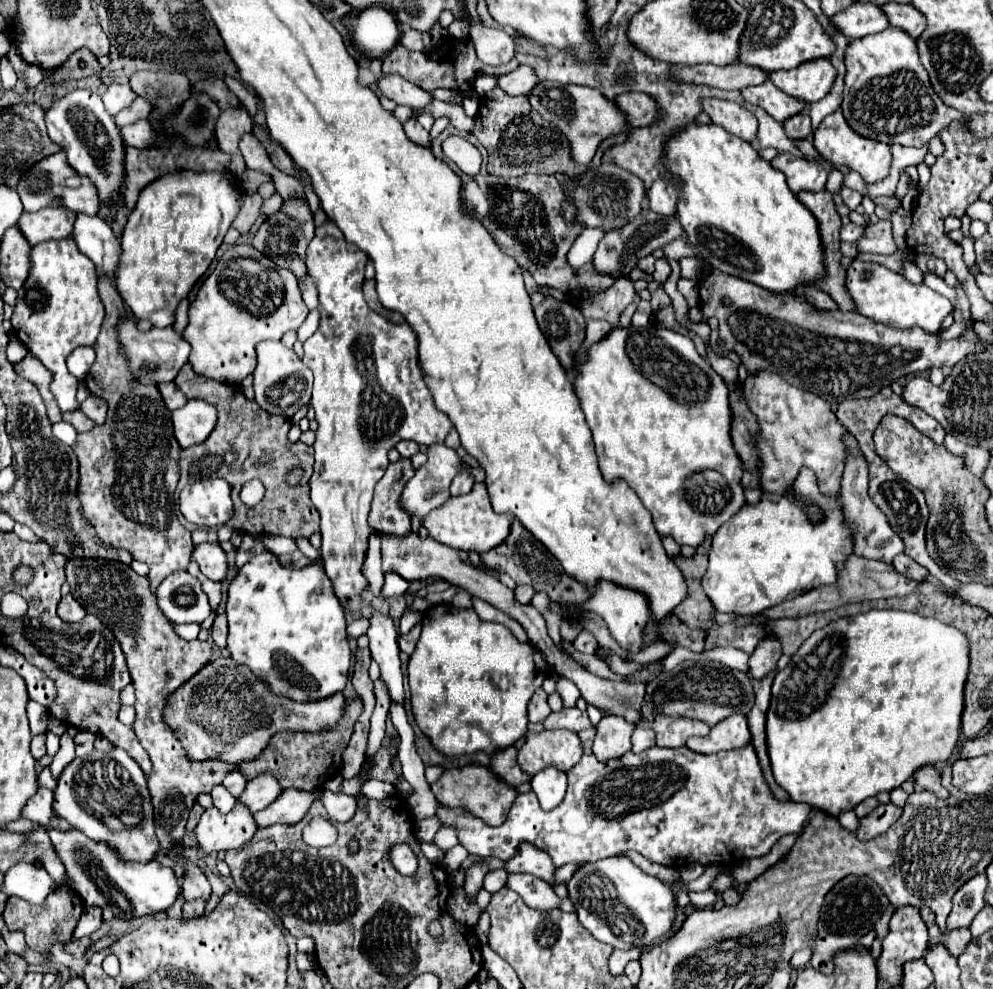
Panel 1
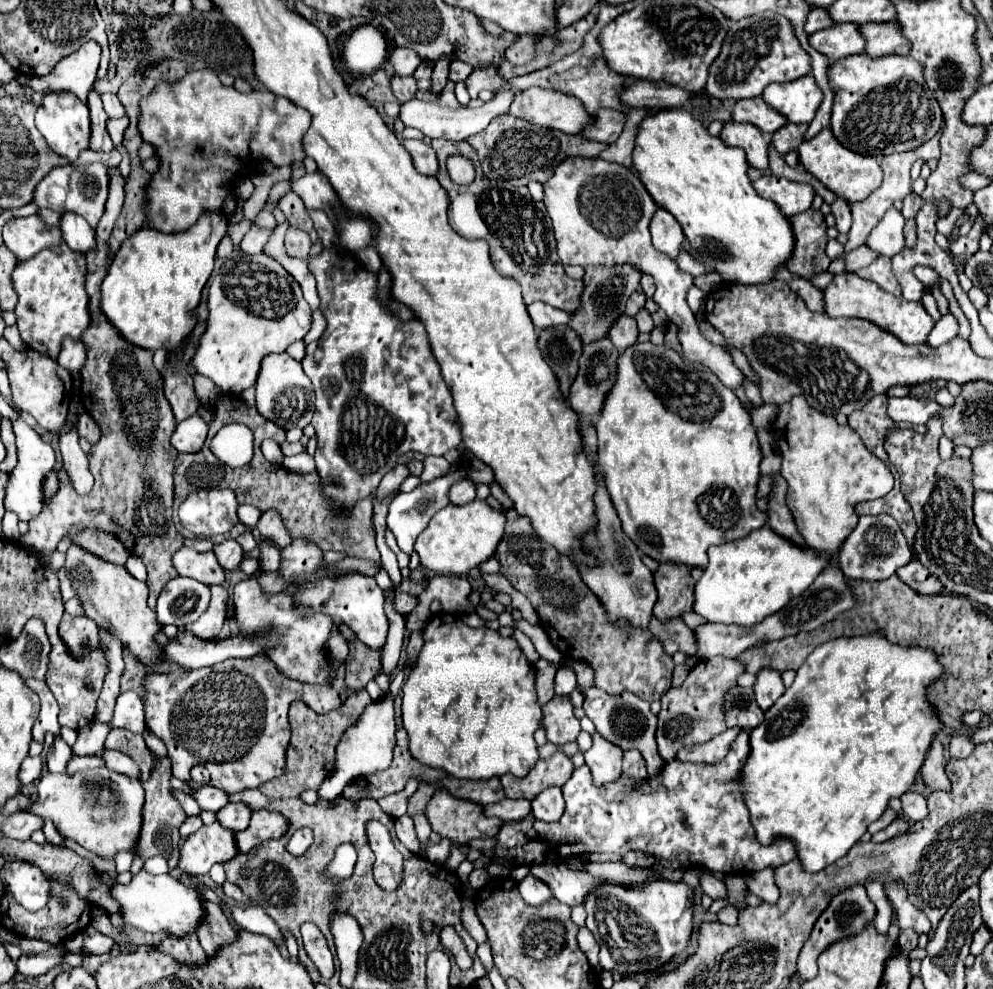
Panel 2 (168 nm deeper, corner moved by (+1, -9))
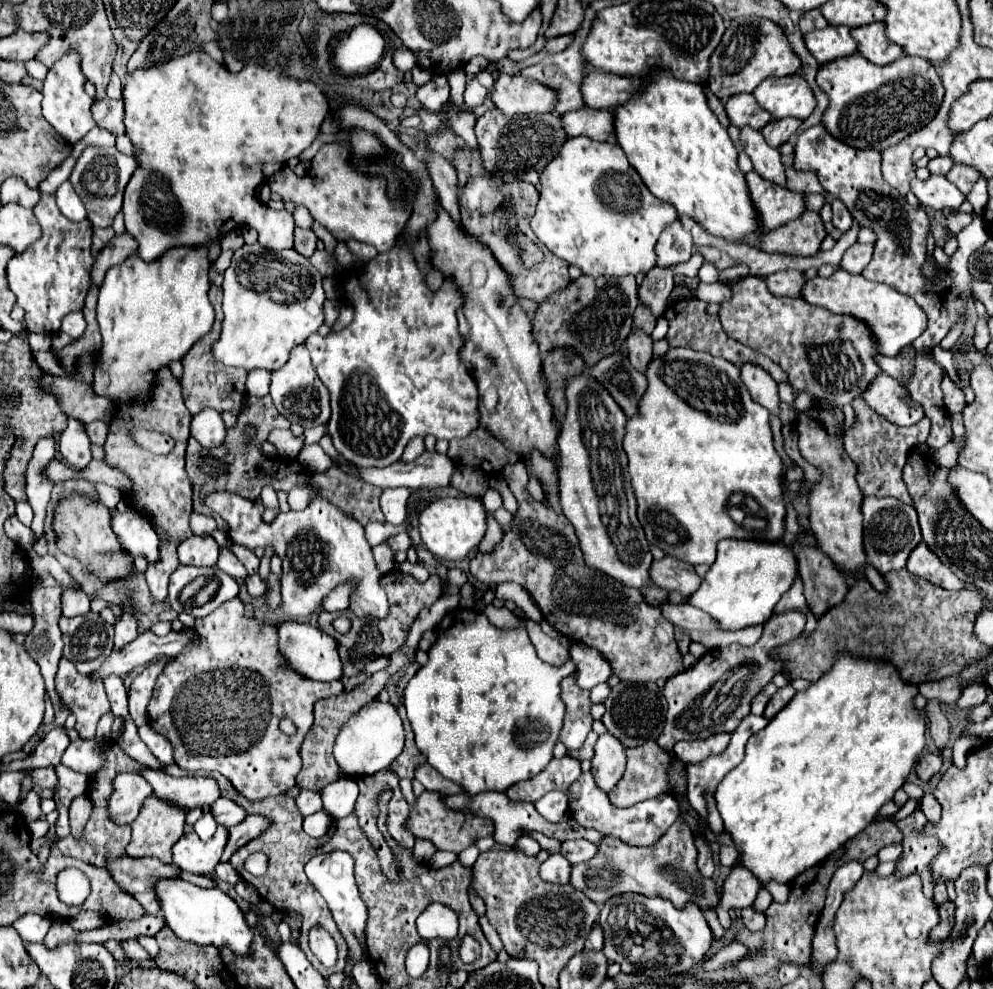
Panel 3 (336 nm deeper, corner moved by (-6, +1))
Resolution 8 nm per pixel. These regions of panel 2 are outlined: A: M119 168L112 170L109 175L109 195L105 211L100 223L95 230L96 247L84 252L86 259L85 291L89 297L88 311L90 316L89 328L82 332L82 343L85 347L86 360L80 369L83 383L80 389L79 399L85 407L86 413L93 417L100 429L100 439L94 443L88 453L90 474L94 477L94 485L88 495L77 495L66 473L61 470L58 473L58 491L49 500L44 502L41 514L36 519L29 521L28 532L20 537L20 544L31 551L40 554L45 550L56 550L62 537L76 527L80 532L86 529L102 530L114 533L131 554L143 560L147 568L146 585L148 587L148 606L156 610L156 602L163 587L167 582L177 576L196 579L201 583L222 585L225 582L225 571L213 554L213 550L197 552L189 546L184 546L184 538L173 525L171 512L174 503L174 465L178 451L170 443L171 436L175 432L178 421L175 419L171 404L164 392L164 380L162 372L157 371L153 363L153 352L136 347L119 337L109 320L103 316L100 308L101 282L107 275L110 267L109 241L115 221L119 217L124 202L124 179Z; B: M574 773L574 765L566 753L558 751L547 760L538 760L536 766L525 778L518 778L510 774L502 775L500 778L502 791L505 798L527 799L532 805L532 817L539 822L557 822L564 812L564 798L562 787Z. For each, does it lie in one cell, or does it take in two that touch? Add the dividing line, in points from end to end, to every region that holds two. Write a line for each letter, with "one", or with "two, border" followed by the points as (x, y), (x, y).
A: two, border (183, 546), (177, 549), (171, 556), (172, 564), (178, 575)
B: two, border (561, 788), (550, 786), (530, 801)

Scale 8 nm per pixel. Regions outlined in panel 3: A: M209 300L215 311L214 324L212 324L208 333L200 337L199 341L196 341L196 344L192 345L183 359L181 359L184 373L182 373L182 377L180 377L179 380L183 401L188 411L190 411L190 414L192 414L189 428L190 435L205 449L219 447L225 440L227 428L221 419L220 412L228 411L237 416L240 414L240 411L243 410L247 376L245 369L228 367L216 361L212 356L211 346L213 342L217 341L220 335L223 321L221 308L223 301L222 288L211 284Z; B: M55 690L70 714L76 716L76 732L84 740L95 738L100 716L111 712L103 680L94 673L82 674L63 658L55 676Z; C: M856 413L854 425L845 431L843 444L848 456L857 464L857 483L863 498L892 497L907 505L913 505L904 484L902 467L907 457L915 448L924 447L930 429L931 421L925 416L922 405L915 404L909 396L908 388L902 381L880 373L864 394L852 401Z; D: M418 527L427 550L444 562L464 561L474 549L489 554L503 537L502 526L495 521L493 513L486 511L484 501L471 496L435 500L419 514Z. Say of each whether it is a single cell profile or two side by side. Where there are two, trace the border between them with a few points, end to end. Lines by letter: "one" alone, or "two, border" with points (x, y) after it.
A: two, border (219, 412), (211, 407), (206, 407), (192, 416)
B: one
C: two, border (860, 396), (875, 412), (894, 424), (913, 424), (924, 417)
D: two, border (488, 512), (485, 534), (477, 548)

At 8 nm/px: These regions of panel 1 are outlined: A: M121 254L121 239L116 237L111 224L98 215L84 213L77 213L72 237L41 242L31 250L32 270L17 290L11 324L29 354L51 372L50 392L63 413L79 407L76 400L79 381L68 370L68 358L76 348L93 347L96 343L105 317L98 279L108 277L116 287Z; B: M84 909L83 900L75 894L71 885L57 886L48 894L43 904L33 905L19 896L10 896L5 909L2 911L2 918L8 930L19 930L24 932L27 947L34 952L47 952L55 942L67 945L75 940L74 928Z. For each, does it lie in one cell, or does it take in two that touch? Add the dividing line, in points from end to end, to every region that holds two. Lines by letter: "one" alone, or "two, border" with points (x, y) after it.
A: two, border (72, 236), (77, 247), (93, 263), (95, 272), (99, 276)
B: one

